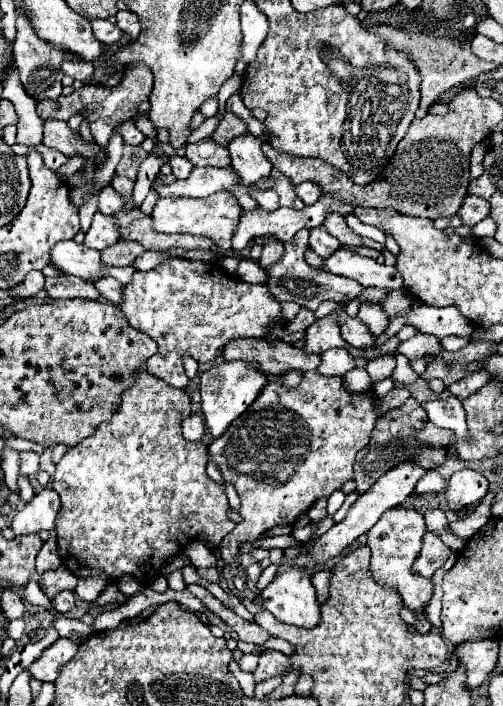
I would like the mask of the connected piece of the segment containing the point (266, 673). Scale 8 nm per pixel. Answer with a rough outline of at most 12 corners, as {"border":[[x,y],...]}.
{"border":[[279,651],[259,657],[253,671],[255,683],[287,675],[289,657]]}

